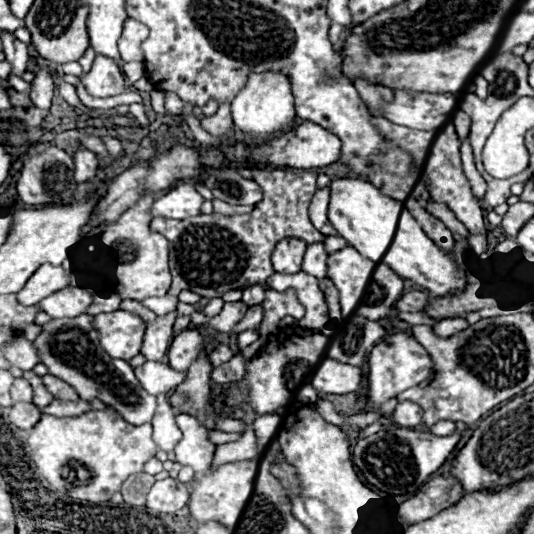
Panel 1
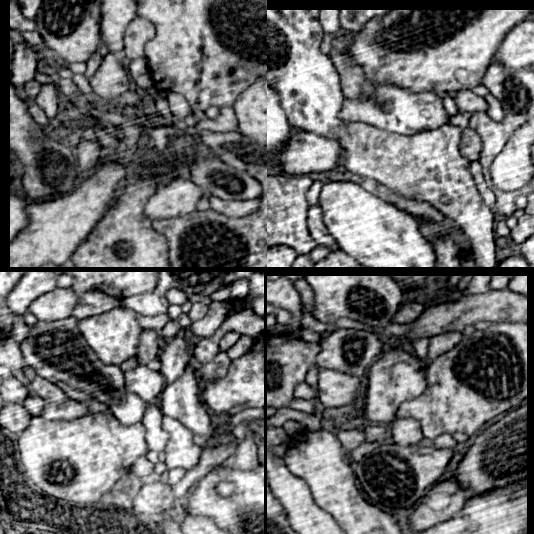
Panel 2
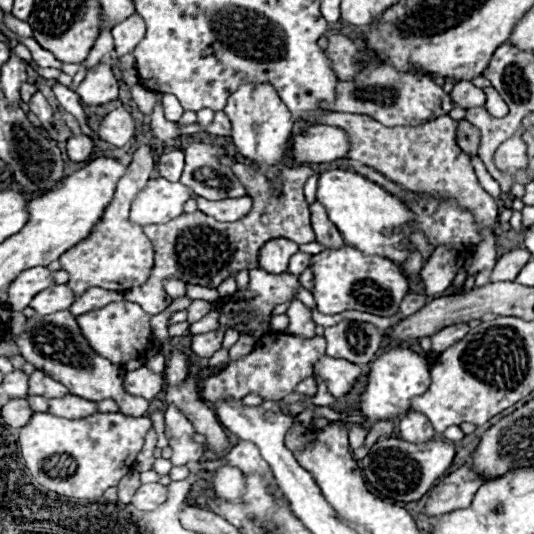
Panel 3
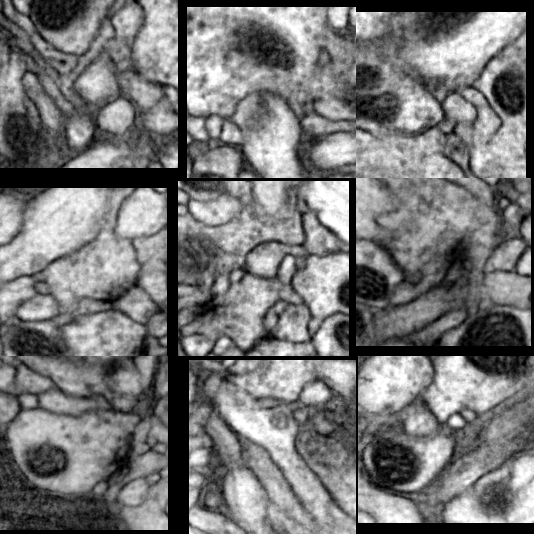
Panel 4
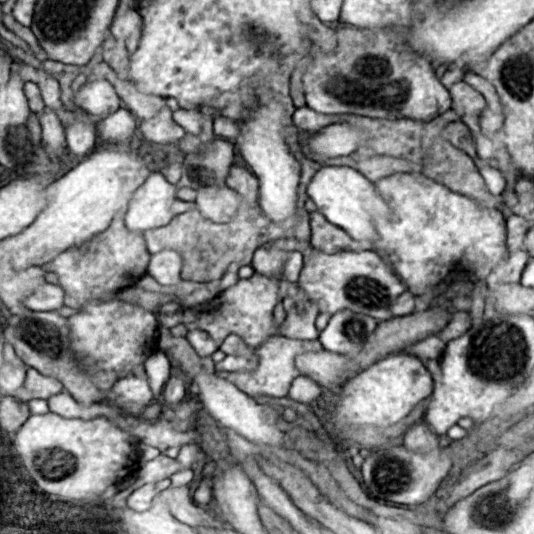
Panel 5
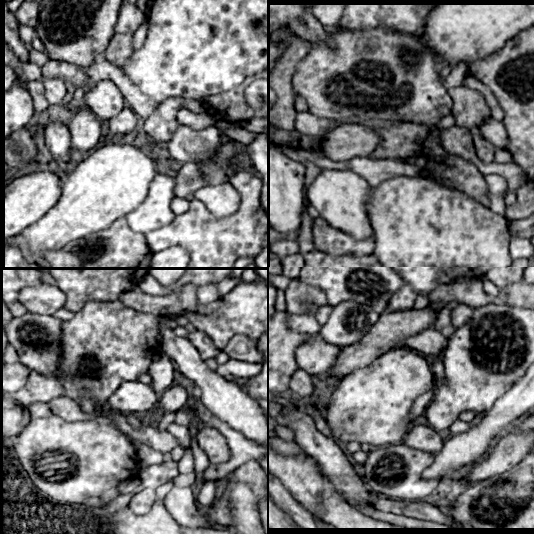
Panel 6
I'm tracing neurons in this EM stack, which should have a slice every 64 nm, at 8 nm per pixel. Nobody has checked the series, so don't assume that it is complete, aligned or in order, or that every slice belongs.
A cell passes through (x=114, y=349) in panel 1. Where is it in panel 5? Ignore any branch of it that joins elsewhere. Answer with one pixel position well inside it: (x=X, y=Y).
(x=108, y=339)

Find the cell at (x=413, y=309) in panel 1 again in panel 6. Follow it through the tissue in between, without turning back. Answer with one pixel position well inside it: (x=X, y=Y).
(x=404, y=300)

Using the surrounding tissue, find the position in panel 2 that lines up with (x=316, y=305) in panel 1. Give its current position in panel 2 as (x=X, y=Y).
(x=297, y=307)

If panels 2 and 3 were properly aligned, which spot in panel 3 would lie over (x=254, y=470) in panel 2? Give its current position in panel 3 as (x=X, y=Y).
(x=258, y=466)

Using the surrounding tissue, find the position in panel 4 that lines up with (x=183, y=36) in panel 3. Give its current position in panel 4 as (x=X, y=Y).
(x=191, y=43)

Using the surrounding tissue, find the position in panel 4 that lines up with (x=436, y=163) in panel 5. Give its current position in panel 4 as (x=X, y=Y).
(x=428, y=175)

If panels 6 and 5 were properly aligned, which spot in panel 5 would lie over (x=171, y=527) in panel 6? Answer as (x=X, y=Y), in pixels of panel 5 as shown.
(x=168, y=524)

